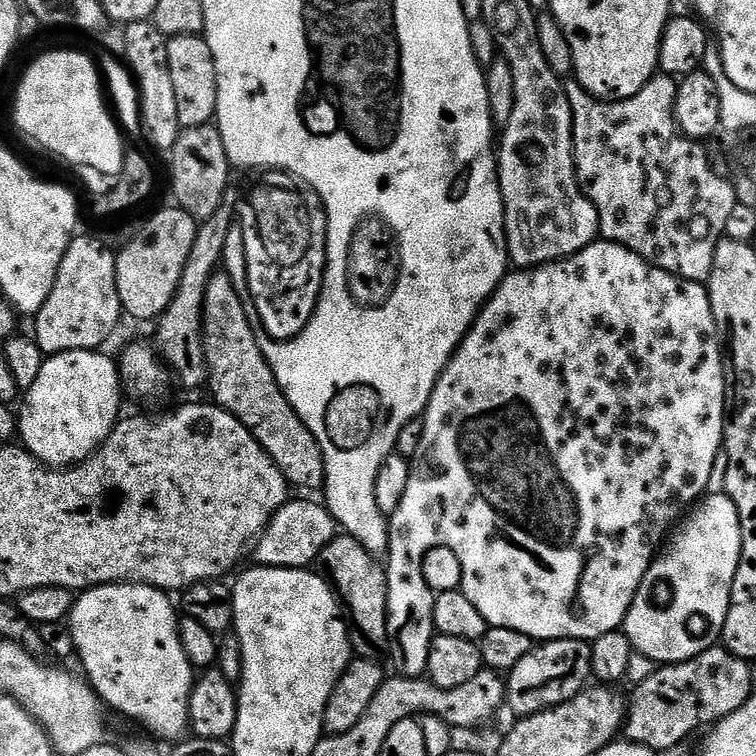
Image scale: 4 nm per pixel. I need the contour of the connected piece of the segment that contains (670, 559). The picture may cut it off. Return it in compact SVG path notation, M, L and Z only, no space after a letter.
M725 494L705 495L671 529L667 542L645 570L624 616L624 637L639 655L641 652L646 659L657 660L657 665L693 660L705 651L704 639L708 636L708 627L724 623L726 601L739 565L738 510Z

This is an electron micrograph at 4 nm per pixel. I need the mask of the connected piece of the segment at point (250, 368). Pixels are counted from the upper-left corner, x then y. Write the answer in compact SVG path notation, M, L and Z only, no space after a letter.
M217 271L208 281L202 313L203 335L212 336L212 341L206 344L206 388L212 391L211 399L219 407L234 414L234 418L249 428L254 439L264 448L264 453L280 467L289 485L316 488L326 480L320 447L311 430L303 424L280 391L261 352L261 341L256 341L252 333L248 314L250 316L249 309L244 309L231 278Z

